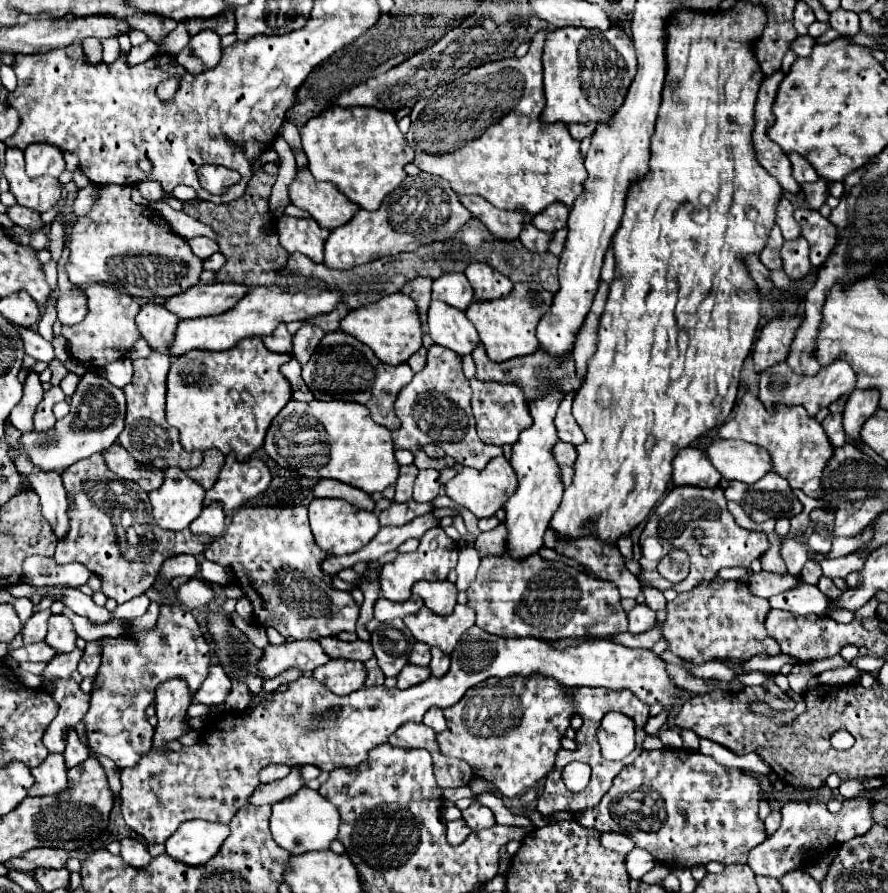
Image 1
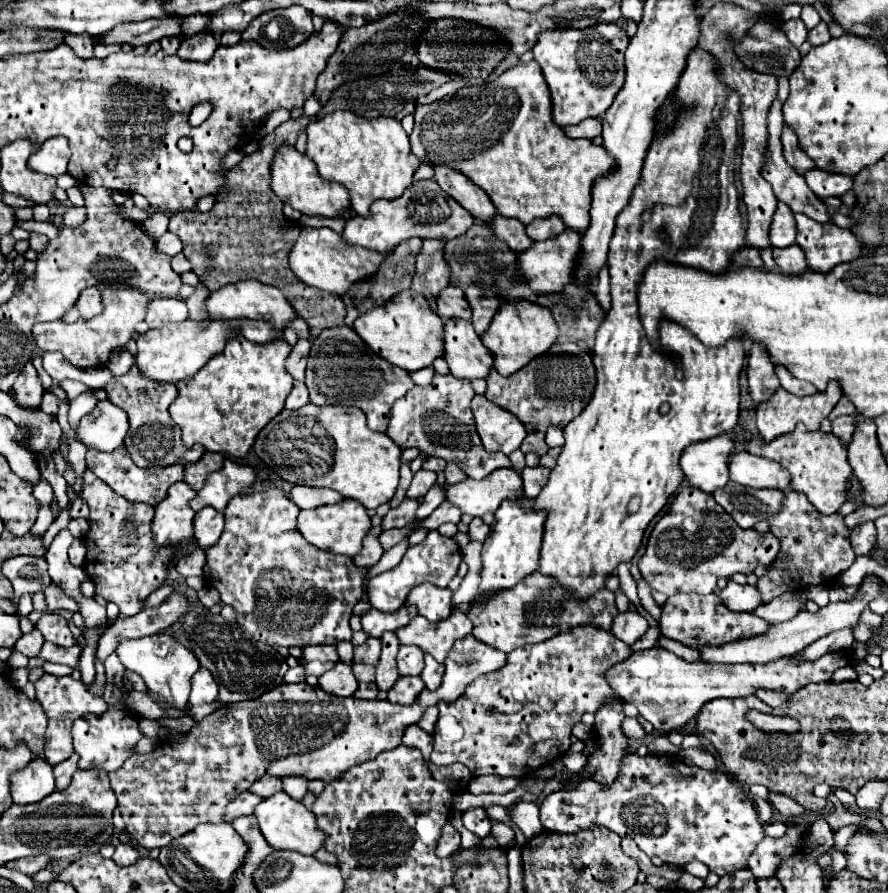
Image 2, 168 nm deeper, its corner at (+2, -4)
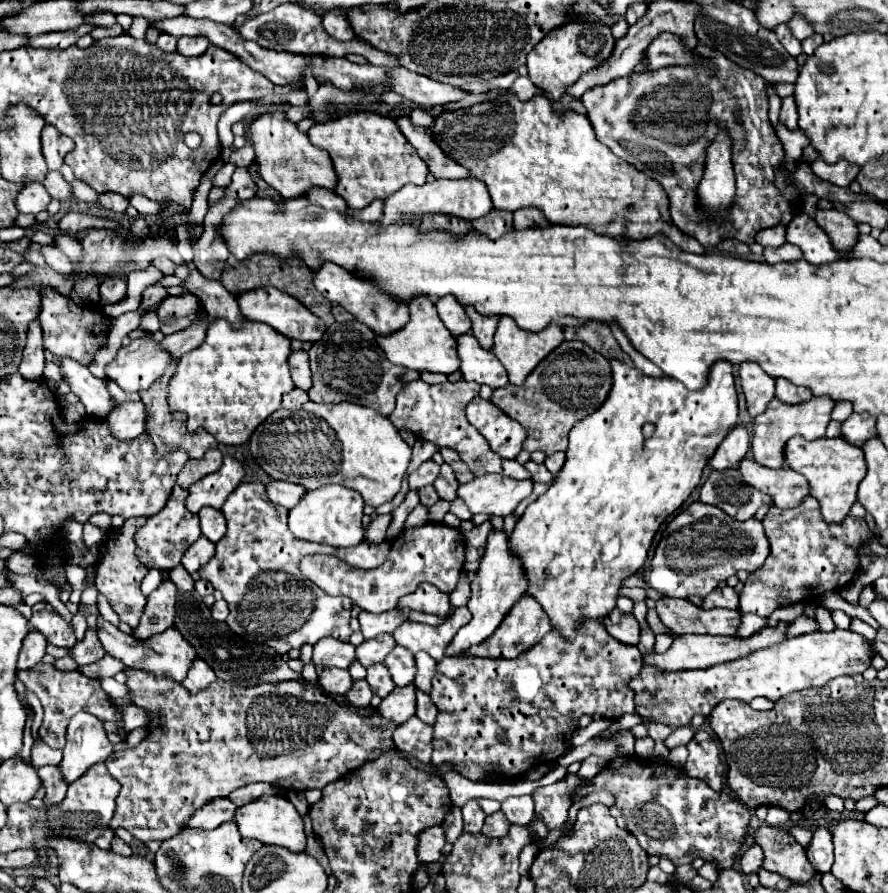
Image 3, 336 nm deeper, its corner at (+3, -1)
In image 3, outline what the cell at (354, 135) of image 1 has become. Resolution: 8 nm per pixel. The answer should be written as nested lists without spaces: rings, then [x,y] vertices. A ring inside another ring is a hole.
[[[352,112],[330,122],[314,124],[308,130],[308,136],[314,146],[324,148],[330,154],[338,178],[334,192],[342,196],[354,210],[366,208],[376,198],[388,198],[404,184],[426,182],[428,166],[416,154],[412,144],[404,140],[396,122],[388,116],[380,116],[376,112]]]

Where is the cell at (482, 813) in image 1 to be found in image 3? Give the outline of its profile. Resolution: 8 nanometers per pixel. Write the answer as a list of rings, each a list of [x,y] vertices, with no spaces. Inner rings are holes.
[[[472,800],[472,802],[464,804],[464,806],[462,806],[462,816],[464,816],[464,832],[476,834],[476,832],[482,830],[482,824],[484,824],[486,814],[484,814],[484,810],[480,808],[478,802]]]

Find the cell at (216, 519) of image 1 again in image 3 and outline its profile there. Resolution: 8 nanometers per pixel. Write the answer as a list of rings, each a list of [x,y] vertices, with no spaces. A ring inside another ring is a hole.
[[[202,508],[198,512],[198,516],[200,516],[202,534],[210,542],[218,542],[226,534],[226,518],[224,518],[224,514],[220,510],[216,510],[216,508]]]

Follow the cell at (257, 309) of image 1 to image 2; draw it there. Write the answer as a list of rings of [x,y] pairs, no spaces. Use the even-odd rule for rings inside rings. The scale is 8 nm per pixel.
[[[185,319],[181,323],[169,323],[161,329],[151,329],[137,339],[137,367],[143,375],[157,379],[161,383],[177,383],[181,379],[193,377],[213,355],[219,355],[227,341],[239,335],[227,321],[193,321]]]

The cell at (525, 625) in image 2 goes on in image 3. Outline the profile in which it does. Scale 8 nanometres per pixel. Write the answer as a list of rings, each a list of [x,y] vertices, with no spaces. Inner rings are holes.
[[[522,596],[504,618],[498,632],[494,632],[484,644],[470,648],[470,652],[480,658],[516,658],[520,652],[530,648],[522,646],[524,636],[530,634],[534,638],[532,642],[538,642],[550,630],[552,624],[548,624],[548,616],[544,616],[540,604],[536,604],[532,596]]]

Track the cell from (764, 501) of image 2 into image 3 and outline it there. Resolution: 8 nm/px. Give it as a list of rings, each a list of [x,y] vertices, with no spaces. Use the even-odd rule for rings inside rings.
[[[736,468],[712,472],[700,488],[700,502],[718,506],[736,520],[748,520],[760,506],[770,506],[772,498],[742,480]]]

